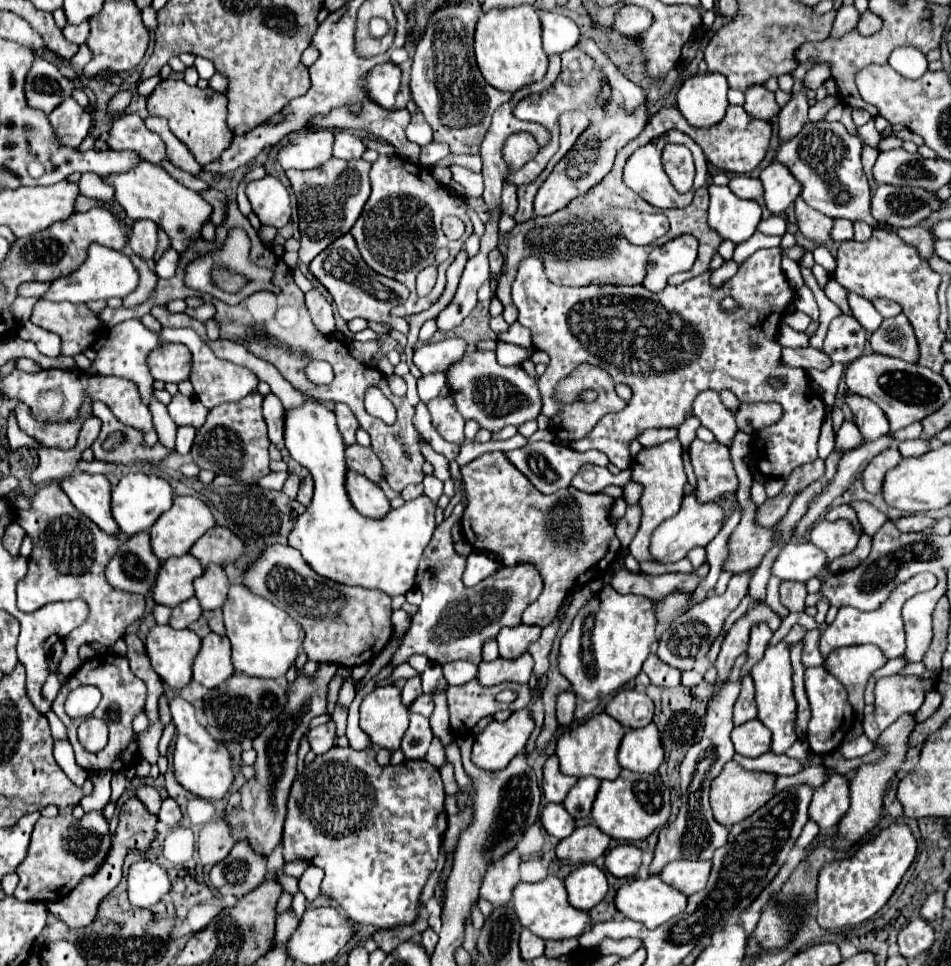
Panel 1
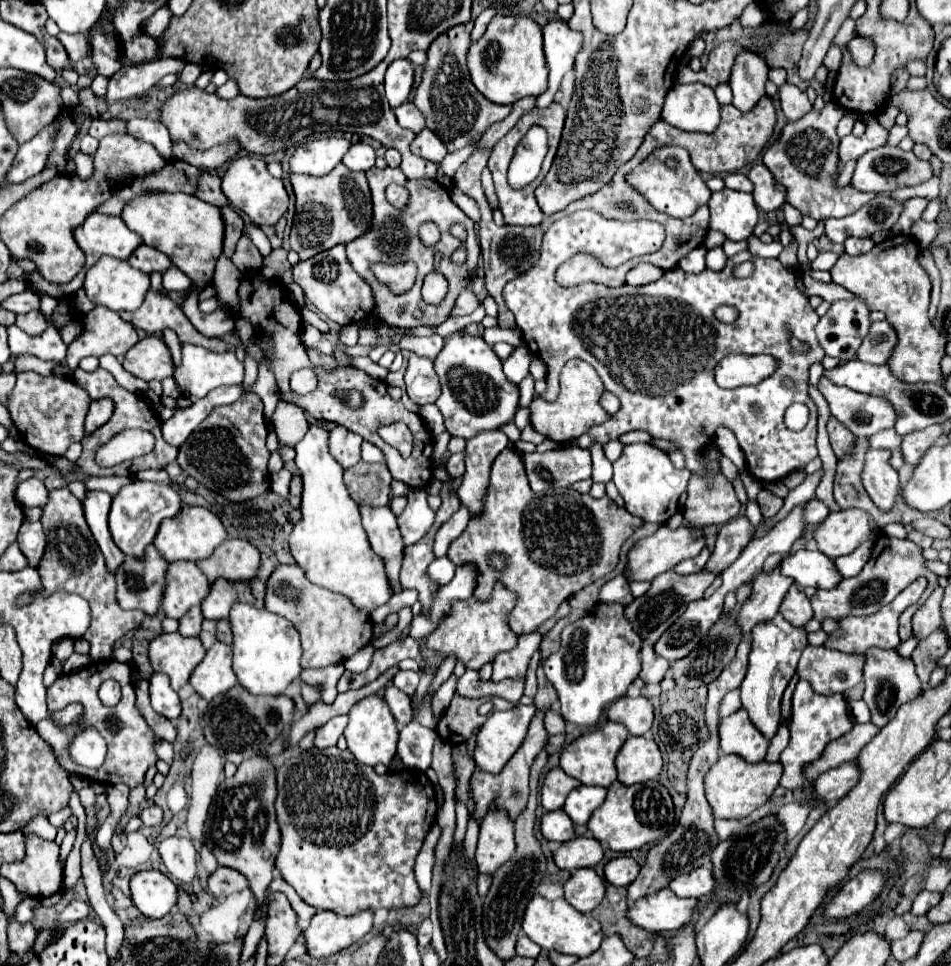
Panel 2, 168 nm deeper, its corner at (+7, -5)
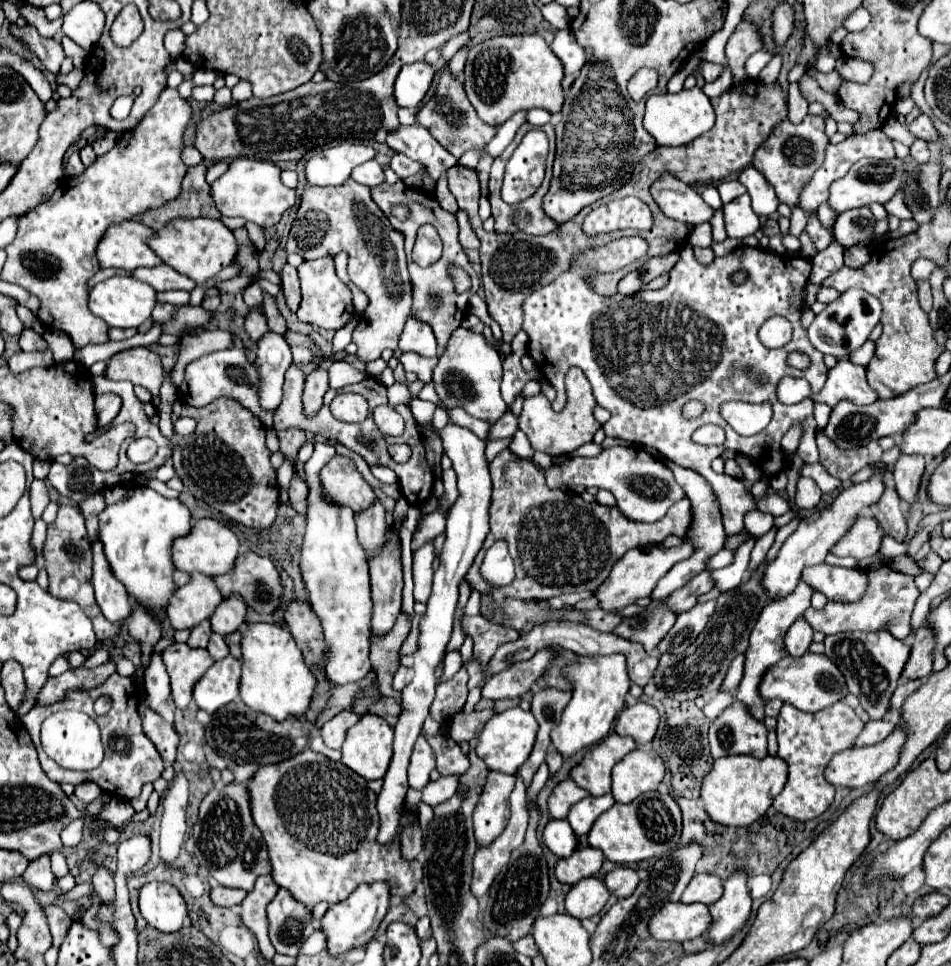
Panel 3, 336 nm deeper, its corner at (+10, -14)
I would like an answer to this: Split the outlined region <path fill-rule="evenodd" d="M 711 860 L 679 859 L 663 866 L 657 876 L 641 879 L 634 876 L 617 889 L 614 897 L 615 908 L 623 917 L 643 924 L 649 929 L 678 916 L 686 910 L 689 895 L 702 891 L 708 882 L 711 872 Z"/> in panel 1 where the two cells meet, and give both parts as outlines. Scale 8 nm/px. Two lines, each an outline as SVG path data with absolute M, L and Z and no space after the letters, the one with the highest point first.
M679 859L663 866L657 876L679 893L689 896L706 887L711 866L711 860Z
M634 876L629 878L627 883L617 889L614 897L615 908L623 917L631 921L643 924L649 929L655 929L658 925L678 916L686 910L688 896L679 893L674 887L662 882L658 876L651 876L648 879L641 879Z

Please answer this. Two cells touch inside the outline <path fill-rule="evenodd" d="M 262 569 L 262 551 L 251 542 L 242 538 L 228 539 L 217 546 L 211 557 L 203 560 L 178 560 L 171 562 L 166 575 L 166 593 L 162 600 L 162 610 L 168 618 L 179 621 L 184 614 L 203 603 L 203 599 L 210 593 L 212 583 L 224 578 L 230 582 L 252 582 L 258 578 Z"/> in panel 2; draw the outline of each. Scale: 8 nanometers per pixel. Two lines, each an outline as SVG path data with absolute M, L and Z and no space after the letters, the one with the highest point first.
M242 538L228 539L217 546L211 557L197 563L209 583L221 578L234 583L252 582L262 569L262 551Z
M178 560L171 562L166 575L166 593L162 610L168 618L179 621L184 614L203 603L210 593L212 583L196 561Z

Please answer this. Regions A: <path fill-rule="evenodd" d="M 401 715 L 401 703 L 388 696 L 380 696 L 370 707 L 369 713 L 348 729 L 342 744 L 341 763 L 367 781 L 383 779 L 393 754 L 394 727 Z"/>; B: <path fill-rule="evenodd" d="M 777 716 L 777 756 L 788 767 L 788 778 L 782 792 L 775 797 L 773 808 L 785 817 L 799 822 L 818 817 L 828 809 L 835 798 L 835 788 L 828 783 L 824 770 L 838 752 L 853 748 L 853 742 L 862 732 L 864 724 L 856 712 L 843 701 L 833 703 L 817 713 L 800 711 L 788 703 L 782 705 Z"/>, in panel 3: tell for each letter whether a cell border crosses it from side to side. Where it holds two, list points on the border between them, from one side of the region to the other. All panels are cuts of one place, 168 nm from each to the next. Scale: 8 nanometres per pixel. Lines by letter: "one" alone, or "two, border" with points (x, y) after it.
A: two, border (368, 713), (377, 714), (393, 727)
B: one

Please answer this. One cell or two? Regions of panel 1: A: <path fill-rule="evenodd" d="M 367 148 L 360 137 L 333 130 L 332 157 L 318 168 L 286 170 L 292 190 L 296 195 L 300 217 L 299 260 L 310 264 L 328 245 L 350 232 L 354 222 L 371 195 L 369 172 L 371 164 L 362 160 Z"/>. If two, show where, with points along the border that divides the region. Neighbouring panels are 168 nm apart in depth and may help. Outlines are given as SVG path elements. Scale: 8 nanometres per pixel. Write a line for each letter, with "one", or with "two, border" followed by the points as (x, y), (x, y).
A: two, border (332, 156), (347, 160), (361, 158)

